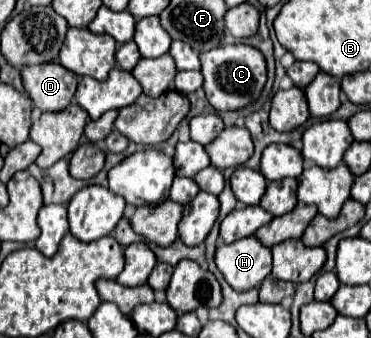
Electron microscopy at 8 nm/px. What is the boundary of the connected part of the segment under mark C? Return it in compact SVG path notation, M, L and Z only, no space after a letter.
M246 44L218 46L200 54L204 92L216 110L240 110L254 102L266 84L266 62L260 50Z

